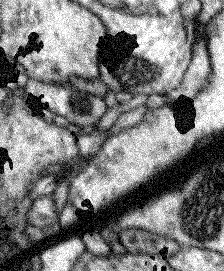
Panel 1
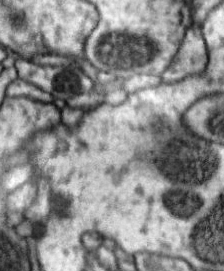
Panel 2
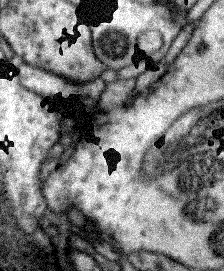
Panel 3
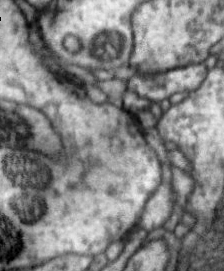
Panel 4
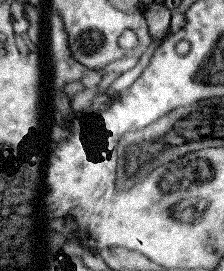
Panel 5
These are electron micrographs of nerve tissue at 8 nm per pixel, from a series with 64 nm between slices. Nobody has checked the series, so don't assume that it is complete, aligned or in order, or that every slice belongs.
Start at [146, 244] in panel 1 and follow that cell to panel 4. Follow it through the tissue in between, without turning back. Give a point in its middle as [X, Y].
[67, 266]

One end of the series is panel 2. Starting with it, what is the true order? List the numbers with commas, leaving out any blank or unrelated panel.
2, 1, 4, 3, 5

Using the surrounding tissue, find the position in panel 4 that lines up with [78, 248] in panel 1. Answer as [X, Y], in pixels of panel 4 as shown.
[133, 268]

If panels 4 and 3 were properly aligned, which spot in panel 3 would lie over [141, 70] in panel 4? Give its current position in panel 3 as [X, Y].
[82, 70]

